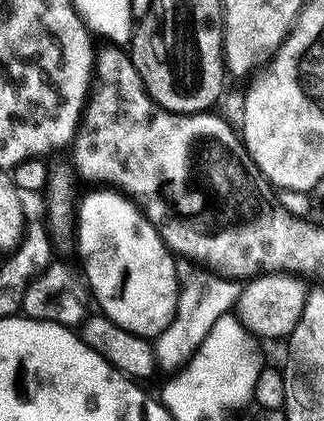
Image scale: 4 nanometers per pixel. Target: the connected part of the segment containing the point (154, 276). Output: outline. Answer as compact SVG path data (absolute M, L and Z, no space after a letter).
M94 188L91 194L81 195L76 206L76 255L82 261L86 282L98 301L97 309L111 318L120 328L151 340L158 337L174 318L180 293L175 255L164 244L153 225L125 197L106 188Z

